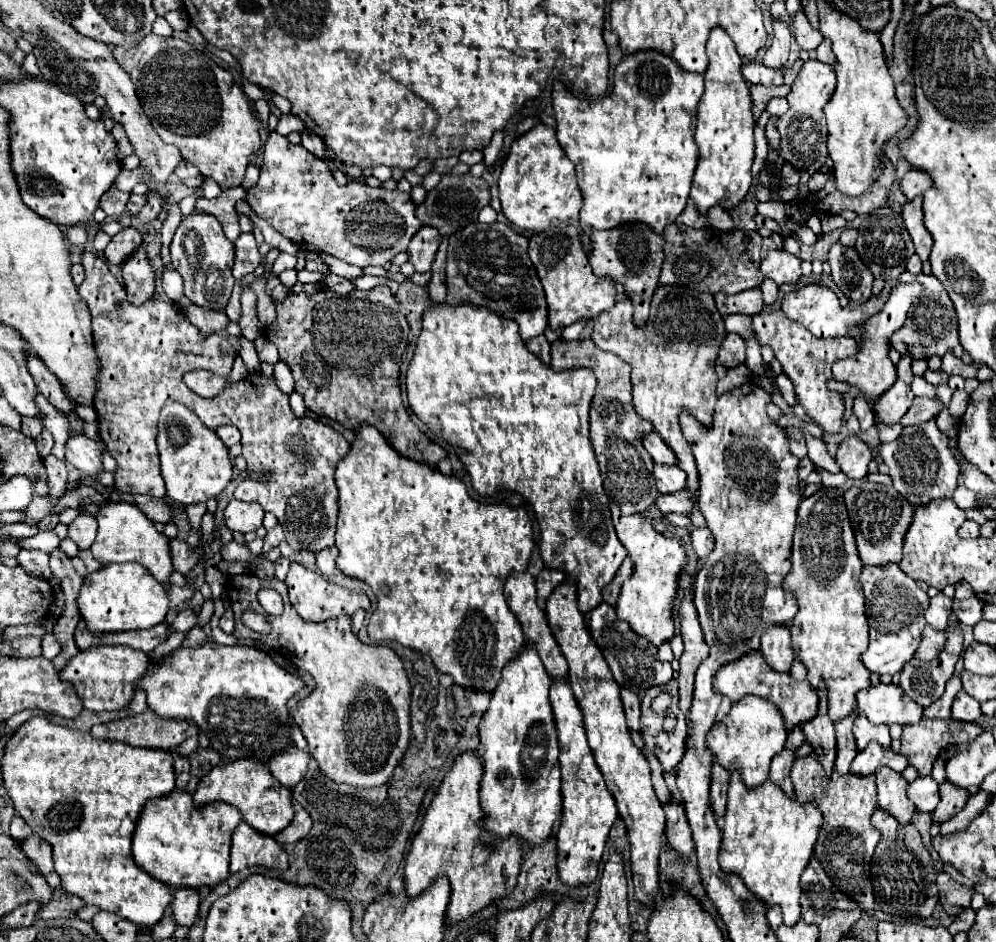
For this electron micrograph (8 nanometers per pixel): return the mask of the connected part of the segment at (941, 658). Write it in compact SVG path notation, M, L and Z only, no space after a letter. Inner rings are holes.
M949 626L945 650L929 662L911 658L907 666L901 670L899 686L917 704L929 706L943 694L945 684L951 678L961 652L963 652L963 634L959 628Z

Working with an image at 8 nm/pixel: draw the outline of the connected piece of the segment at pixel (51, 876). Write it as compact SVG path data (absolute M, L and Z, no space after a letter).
M31 834L29 838L25 838L25 842L21 846L23 846L23 852L29 854L29 858L33 858L33 862L37 864L37 868L45 874L49 886L51 888L59 888L61 880L59 880L59 874L53 870L51 846L43 838L39 838L37 834Z

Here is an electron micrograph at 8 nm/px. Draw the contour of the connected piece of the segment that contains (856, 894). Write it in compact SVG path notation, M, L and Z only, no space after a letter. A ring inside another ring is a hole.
M815 752L795 760L791 770L791 780L795 786L795 796L801 802L817 802L823 812L823 826L819 830L819 838L815 844L815 858L821 862L827 876L833 884L859 902L861 910L873 914L875 898L869 878L869 864L873 850L879 842L879 830L871 826L871 814L877 808L877 786L875 774L861 778L859 774L837 774L833 770L831 776L821 770L821 762Z

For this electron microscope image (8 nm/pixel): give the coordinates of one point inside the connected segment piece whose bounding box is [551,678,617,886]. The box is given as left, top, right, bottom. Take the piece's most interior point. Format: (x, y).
(588, 809)

